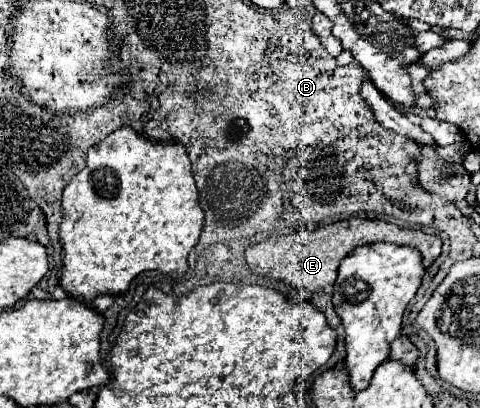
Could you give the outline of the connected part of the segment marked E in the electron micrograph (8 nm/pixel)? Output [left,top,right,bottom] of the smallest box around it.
[245,218,443,292]

